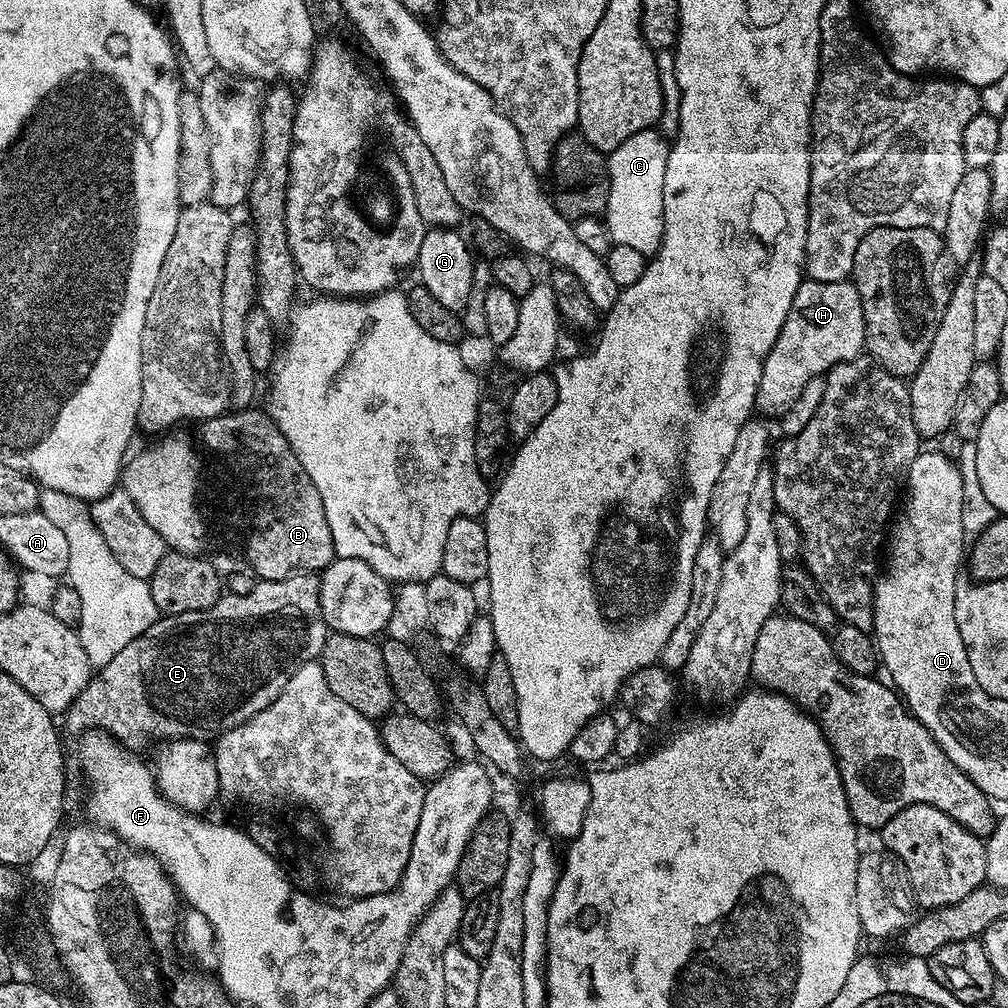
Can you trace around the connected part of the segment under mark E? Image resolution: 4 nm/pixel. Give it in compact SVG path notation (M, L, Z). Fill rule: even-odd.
M297 574L285 580L260 580L250 594L221 595L214 606L190 614L161 615L134 642L122 646L102 666L68 707L68 728L75 734L99 730L111 734L133 753L151 740L211 741L254 714L262 714L282 694L286 682L304 664L311 664L324 648L330 629L320 613L320 578Z

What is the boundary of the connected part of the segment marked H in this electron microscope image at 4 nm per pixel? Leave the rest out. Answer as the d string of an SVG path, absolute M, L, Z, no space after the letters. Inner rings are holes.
M805 279L804 283L798 286L798 294L794 294L792 309L786 316L782 334L778 336L778 342L774 344L762 366L762 378L758 382L758 394L756 395L756 408L764 411L765 413L761 413L768 418L783 416L786 410L790 410L794 398L802 394L802 386L806 386L810 378L824 376L836 364L850 362L862 355L864 351L864 311L862 310L862 298L858 294L856 285L848 280L818 282Z

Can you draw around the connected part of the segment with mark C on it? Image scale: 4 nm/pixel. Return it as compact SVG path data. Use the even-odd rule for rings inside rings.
M649 130L626 138L622 146L606 156L610 194L602 219L612 235L613 244L630 246L630 250L638 250L646 258L655 256L662 242L662 186L666 178L669 147L669 141L659 131Z

